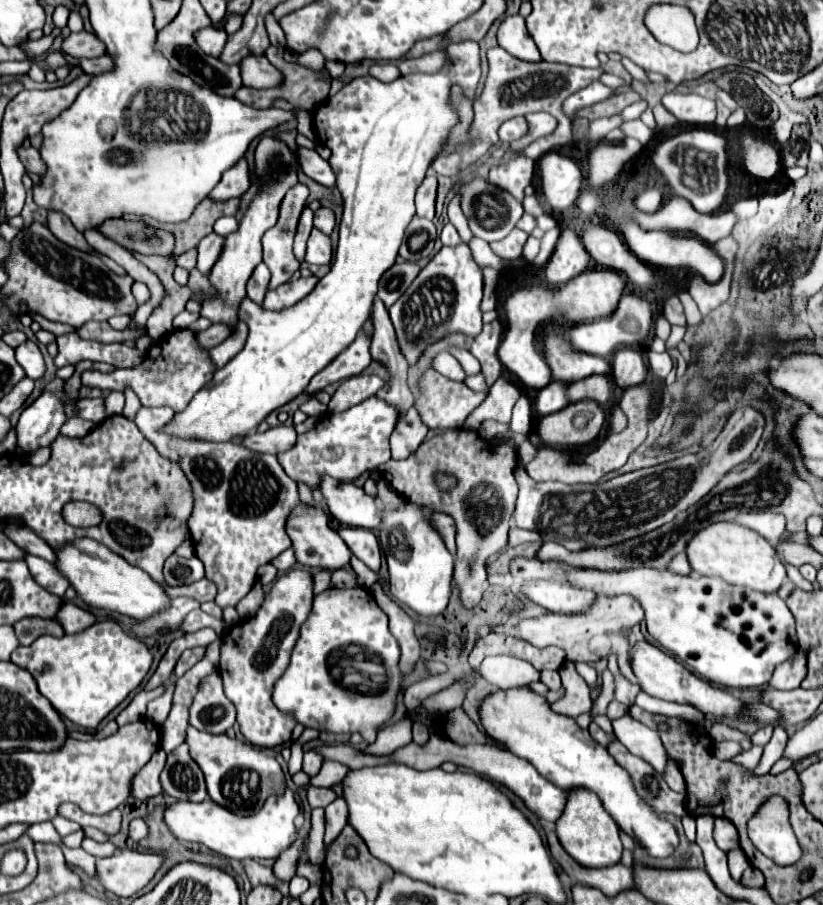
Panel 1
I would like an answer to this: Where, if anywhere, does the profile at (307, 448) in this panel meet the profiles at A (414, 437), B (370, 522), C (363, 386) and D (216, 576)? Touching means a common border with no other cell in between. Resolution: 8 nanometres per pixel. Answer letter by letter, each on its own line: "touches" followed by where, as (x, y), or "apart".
A: touches (389, 440)
B: touches (336, 480)
C: touches (352, 407)
D: touches (285, 471)

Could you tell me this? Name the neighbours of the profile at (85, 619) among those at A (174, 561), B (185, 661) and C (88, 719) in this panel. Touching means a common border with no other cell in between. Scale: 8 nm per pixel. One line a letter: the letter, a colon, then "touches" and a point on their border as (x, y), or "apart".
A: apart
B: apart
C: touches (81, 630)

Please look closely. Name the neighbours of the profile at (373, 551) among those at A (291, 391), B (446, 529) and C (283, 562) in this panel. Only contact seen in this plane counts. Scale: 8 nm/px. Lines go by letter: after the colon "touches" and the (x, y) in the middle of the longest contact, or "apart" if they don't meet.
A: apart
B: apart
C: apart

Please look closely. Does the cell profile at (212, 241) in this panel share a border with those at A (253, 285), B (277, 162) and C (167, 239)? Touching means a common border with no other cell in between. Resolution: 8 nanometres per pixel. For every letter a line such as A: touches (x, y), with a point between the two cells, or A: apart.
A: apart
B: touches (217, 256)
C: apart

